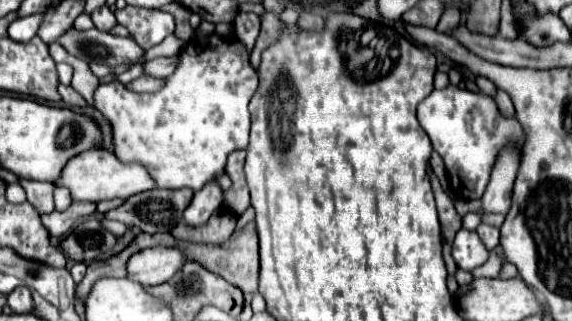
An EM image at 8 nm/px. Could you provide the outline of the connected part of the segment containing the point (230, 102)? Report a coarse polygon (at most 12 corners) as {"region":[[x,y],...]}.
{"region":[[191,40],[153,94],[99,84],[115,156],[201,190],[247,148],[257,72]]}

